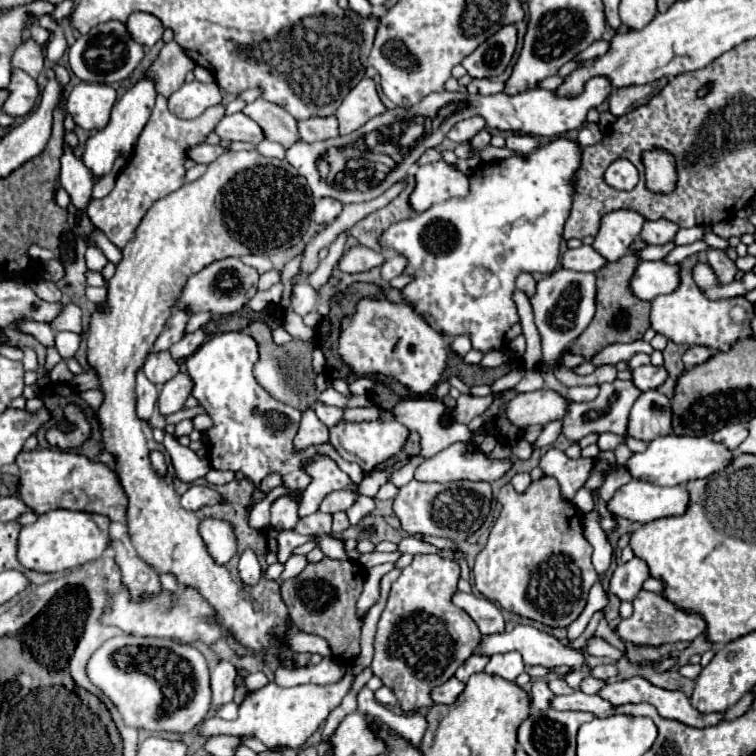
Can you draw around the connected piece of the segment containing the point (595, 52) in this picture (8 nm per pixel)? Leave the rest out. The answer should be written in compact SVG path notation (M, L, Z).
M596 41L596 43L590 45L584 53L580 53L576 59L582 61L582 59L590 59L590 57L602 57L608 49L610 49L610 43L608 43L608 41Z

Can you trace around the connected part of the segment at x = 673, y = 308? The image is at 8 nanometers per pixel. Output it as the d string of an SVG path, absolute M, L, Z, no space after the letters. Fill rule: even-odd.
M708 249L708 251L700 251L696 255L686 257L680 263L680 285L668 293L668 295L658 295L650 301L652 309L650 309L650 323L652 329L660 335L664 335L666 339L674 341L674 343L682 343L682 345L704 345L708 349L714 351L728 351L728 347L736 341L736 339L746 339L752 335L750 329L750 321L752 321L752 303L748 303L744 297L734 297L734 299L720 299L720 301L708 301L704 297L704 293L696 287L696 283L692 281L692 267L696 261L706 261L714 267L720 283L730 283L730 279L734 279L734 275L738 273L738 267L734 265L732 259L726 257L724 251L720 249ZM734 305L740 305L746 309L746 317L742 321L734 321L730 317L730 309Z

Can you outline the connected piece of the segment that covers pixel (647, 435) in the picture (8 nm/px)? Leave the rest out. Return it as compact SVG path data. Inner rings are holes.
M656 389L644 391L632 411L628 421L628 435L650 443L660 435L668 435L670 429L670 399Z

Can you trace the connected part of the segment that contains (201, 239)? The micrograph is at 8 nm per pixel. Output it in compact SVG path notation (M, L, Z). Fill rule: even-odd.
M256 149L252 151L224 151L214 163L208 165L206 173L192 181L184 183L180 189L174 193L166 195L164 199L156 201L140 225L136 227L134 239L126 243L122 249L122 261L116 265L114 277L108 281L108 297L106 301L98 307L98 311L90 319L90 335L88 335L88 365L94 369L94 373L100 379L100 391L104 395L102 405L96 411L96 419L102 427L102 443L104 451L112 453L114 457L114 473L128 497L128 507L126 507L126 525L128 525L128 535L130 541L136 549L136 553L152 565L158 573L160 571L172 571L180 583L196 587L212 607L216 607L216 623L220 623L224 629L228 629L240 645L246 649L254 651L256 657L264 661L280 661L280 657L286 653L286 647L278 645L272 639L272 633L284 633L286 621L288 621L288 609L280 597L280 585L276 581L260 579L256 587L246 587L238 575L236 563L240 553L250 547L258 561L262 563L262 569L266 569L266 537L262 531L252 529L248 525L248 518L253 509L252 483L246 479L234 483L226 483L222 487L214 487L220 495L222 501L210 507L204 507L202 513L210 513L208 517L218 517L224 519L222 515L232 515L230 521L234 523L234 533L238 539L238 553L228 565L216 565L214 559L208 555L206 547L202 545L202 537L198 535L198 523L206 515L196 515L190 511L184 511L180 507L180 495L190 487L188 483L182 483L174 477L168 453L162 443L156 443L152 439L152 429L148 423L138 419L136 415L136 373L142 369L146 357L152 351L152 343L156 337L162 333L166 321L168 321L168 303L172 303L172 295L184 287L184 279L190 279L196 271L202 271L206 265L226 259L226 257L240 257L240 255L274 255L280 251L286 251L294 245L300 243L304 237L308 223L310 223L310 211L312 211L312 193L308 191L306 179L284 159L272 159L260 155ZM152 449L158 449L160 453L166 455L166 475L160 477L156 475L152 463L150 463L150 453ZM244 483L244 497L236 495L236 485ZM234 513L244 513L244 523L238 523L238 517Z

